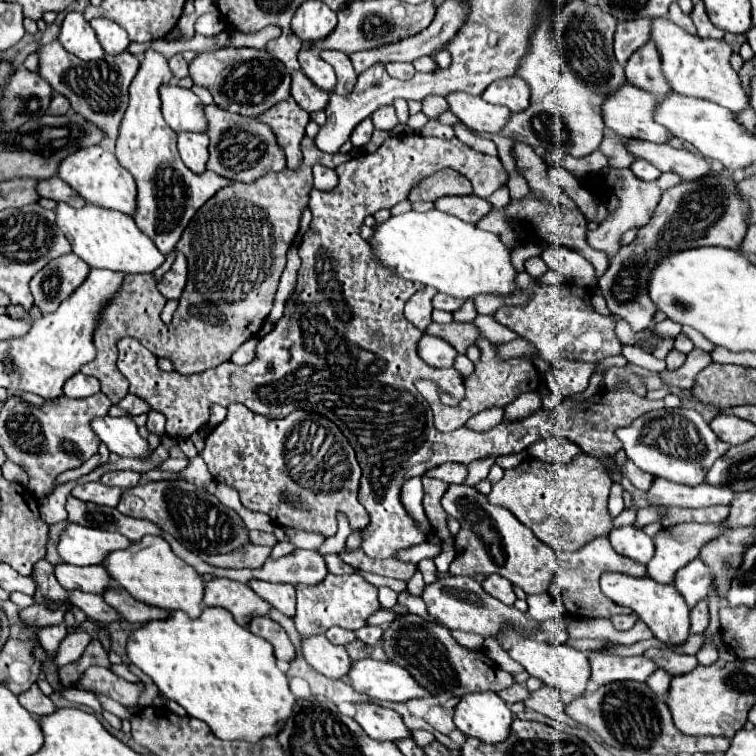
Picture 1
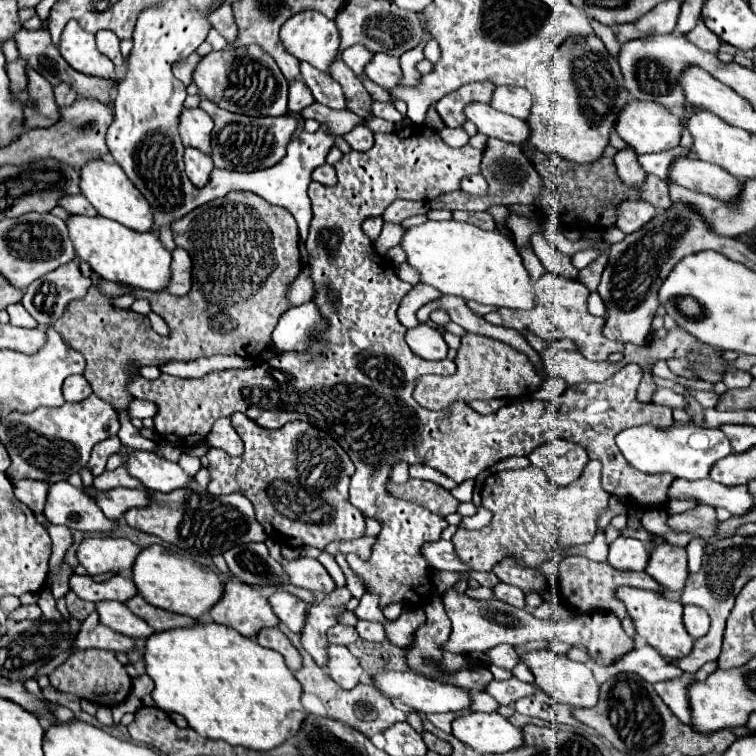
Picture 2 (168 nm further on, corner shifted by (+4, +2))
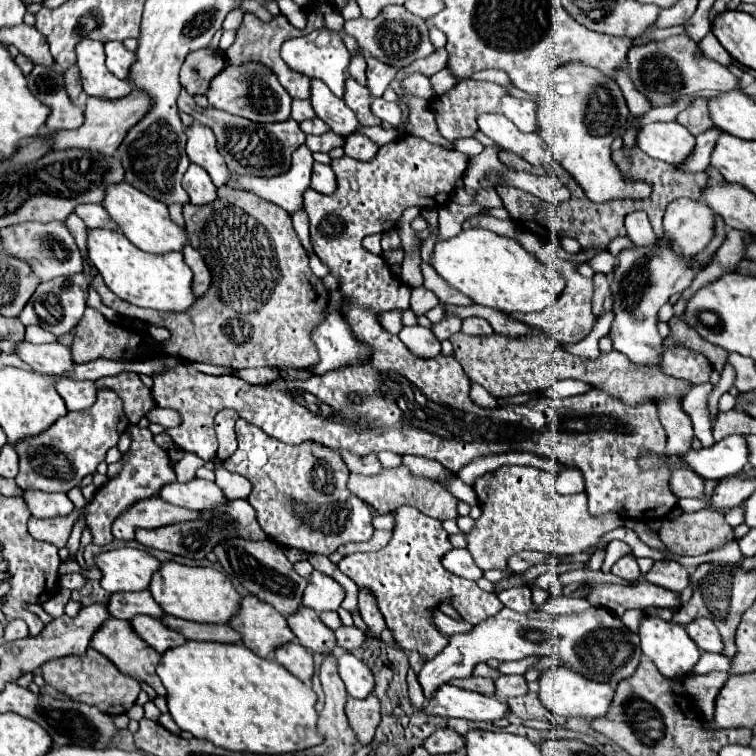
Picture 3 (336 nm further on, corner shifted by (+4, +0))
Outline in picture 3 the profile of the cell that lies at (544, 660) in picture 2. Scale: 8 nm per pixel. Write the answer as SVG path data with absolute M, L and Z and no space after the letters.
M568 667L546 671L540 677L540 699L546 705L546 709L558 717L586 717L586 719L604 717L610 711L612 697L614 697L614 689L608 683L590 681L582 675L576 675L574 671L568 671Z

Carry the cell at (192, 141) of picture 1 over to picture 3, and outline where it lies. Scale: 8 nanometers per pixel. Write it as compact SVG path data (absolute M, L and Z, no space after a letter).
M194 163L184 173L182 187L190 195L192 205L206 205L218 197L216 187L212 185L212 179L208 179L208 173L200 165L194 165Z

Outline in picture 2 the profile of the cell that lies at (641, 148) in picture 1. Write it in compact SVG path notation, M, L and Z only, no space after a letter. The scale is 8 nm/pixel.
M678 157L676 161L672 161L668 179L686 189L706 193L722 201L734 201L740 191L740 181L728 171L692 157Z

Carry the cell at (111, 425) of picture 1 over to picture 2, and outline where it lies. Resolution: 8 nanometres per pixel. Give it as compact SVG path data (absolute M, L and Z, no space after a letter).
M120 445L118 455L124 455L124 467L132 477L142 481L144 487L152 491L162 491L170 493L172 489L186 487L190 477L180 469L178 463L162 459L154 451L144 451L144 449L130 449L126 445Z

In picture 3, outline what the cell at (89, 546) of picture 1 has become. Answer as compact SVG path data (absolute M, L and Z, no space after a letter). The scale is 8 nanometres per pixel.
M124 547L100 553L96 565L102 569L100 585L108 593L120 593L148 589L152 575L162 563L146 551Z

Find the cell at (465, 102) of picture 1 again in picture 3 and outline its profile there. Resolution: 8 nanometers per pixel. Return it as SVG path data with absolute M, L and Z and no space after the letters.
M480 115L480 131L494 139L502 149L512 151L534 167L546 167L552 163L550 153L546 151L538 133L522 133L518 127L504 115Z

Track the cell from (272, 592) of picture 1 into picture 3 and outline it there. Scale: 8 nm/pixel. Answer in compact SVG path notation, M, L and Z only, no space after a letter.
M300 607L294 615L288 617L288 625L298 637L300 645L306 649L320 653L320 655L330 655L336 649L336 637L334 631L330 631L316 615L316 611L308 607Z

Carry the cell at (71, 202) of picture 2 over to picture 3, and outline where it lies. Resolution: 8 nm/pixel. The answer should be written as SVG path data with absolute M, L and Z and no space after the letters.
M80 205L74 211L88 229L112 229L118 231L118 225L114 223L114 219L108 215L108 211L102 205Z

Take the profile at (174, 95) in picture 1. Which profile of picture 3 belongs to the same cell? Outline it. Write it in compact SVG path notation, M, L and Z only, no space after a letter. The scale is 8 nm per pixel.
M194 123L194 125L186 127L186 135L188 135L186 153L188 153L190 161L200 165L202 169L206 169L206 173L210 175L210 179L216 187L228 185L234 175L228 171L224 157L218 153L216 137L212 135L212 131L208 131L208 127L204 127L200 123Z

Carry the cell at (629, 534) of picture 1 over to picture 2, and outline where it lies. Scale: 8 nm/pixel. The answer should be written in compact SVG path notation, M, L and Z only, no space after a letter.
M618 537L610 545L608 563L622 571L644 571L648 563L648 547L632 537Z

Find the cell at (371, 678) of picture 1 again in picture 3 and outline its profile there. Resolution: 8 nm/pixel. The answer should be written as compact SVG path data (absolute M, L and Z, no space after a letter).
M444 685L440 687L440 691L436 691L436 695L430 701L426 701L426 713L494 723L506 717L508 705L500 703L496 697L476 695L474 691L464 691L454 685Z

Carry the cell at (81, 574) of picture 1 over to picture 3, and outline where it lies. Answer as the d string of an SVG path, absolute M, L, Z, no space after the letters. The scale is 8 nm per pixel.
M150 591L140 593L116 593L108 601L108 611L116 619L134 619L136 615L150 615L150 617L164 617L162 607L152 599Z

